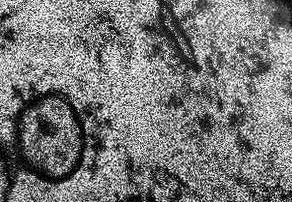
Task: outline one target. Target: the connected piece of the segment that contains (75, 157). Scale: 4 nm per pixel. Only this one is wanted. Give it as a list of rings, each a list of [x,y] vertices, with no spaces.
[[[44,96],[29,104],[18,121],[17,146],[28,166],[41,176],[60,180],[80,164],[84,135],[76,112],[60,96]]]

